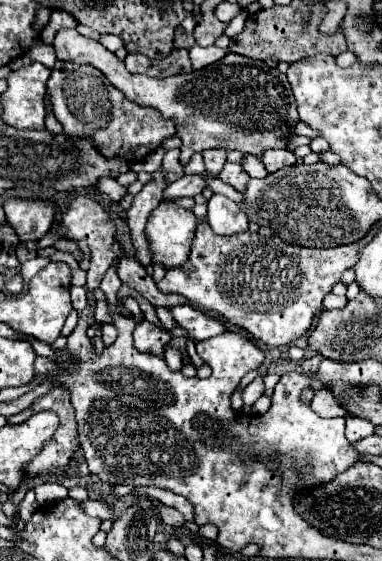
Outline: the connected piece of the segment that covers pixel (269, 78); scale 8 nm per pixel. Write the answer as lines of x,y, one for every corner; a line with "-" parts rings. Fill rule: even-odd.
74,28
58,30
54,44
58,48
58,60
96,66
128,100
154,108
168,120
174,120
176,134
182,140
182,164
188,164
194,152
204,152
208,148
206,142
234,142
234,150
254,156
266,148
284,148
286,136
290,136
292,126
298,122
296,100
286,76
260,60
228,52
222,60
202,70
158,80
144,74
130,74
124,62
100,42
78,34

